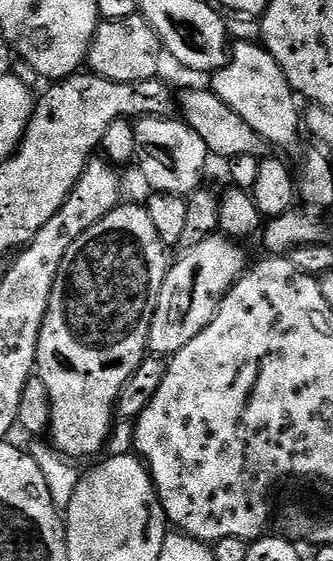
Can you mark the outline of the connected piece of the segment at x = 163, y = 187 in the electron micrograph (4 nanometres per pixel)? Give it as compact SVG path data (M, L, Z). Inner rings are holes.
M144 116L137 120L135 129L136 163L155 192L189 196L199 190L210 152L202 137L183 120L174 117Z

